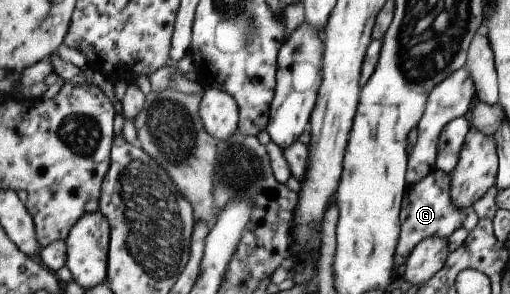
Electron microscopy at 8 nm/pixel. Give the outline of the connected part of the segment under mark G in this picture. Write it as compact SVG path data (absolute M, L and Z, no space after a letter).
M434 169L416 184L406 186L398 213L400 230L394 249L394 264L390 267L395 272L394 276L399 275L409 252L422 239L428 237L447 238L454 229L461 226L465 212L456 208L450 201L448 181L449 174Z

